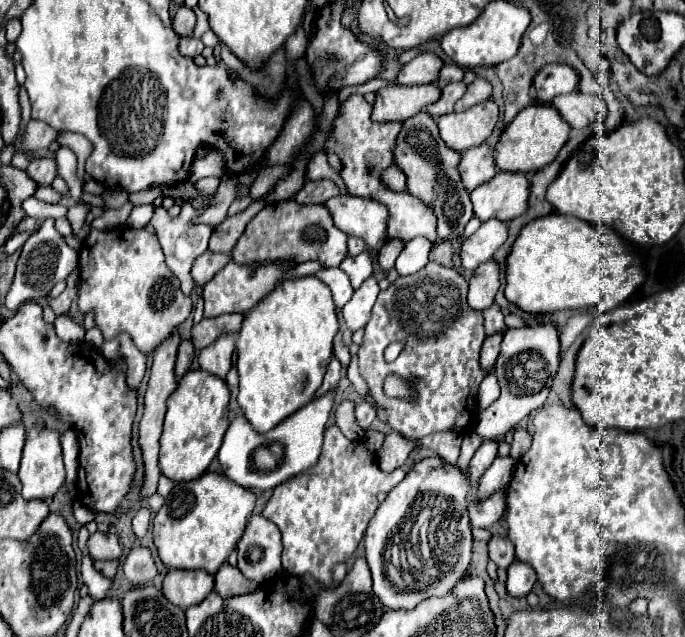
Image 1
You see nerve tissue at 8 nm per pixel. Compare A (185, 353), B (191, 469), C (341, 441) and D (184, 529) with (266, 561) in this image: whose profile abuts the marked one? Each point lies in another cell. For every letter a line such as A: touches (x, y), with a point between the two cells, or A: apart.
A: apart
B: apart
C: touches (281, 539)
D: touches (244, 530)

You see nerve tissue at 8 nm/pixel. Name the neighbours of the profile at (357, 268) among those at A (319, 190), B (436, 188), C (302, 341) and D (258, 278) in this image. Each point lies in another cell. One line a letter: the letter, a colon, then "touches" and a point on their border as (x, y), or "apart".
A: apart
B: apart
C: apart
D: apart

